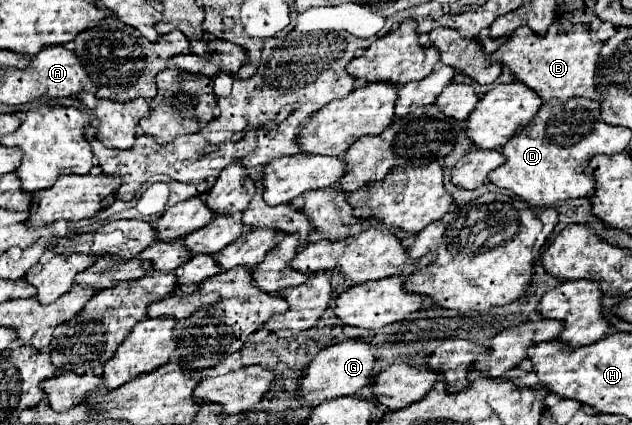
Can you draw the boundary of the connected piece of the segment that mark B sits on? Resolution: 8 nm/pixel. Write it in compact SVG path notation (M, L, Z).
M560 22L550 24L544 36L532 32L528 26L516 28L514 34L506 40L490 56L490 62L500 62L510 68L518 82L526 84L528 88L536 90L542 100L558 98L568 100L572 96L584 96L592 100L600 100L600 92L596 90L594 76L596 76L596 62L600 56L604 42L594 42L590 38L590 28L584 26L566 26Z

